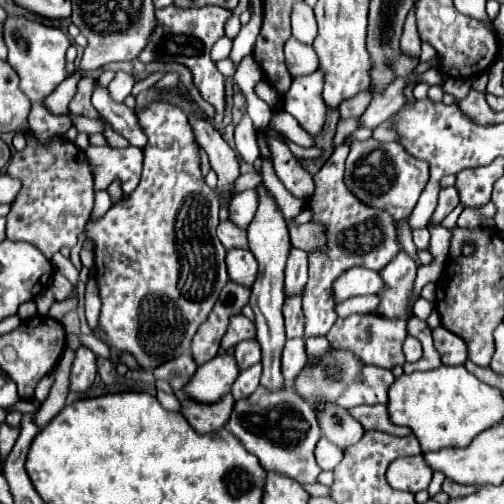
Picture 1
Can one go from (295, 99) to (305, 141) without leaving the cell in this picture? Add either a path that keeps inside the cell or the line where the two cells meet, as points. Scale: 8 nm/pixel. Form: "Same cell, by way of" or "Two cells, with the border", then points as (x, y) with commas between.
Two cells, with the border (282, 107), (284, 111), (290, 113), (313, 136)

